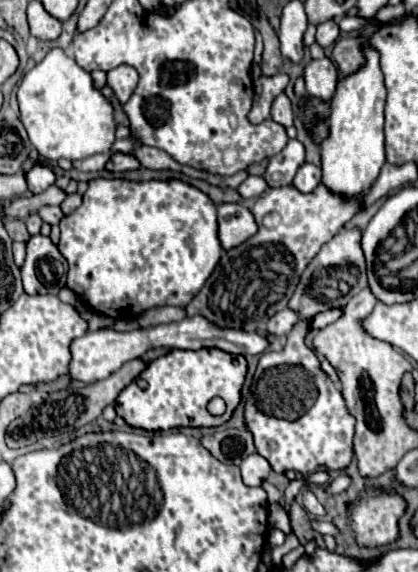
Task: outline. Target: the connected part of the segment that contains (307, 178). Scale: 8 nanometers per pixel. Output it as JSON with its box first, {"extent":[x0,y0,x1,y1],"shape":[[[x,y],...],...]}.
{"extent":[294,164,322,194],"shape":[[[304,164],[294,178],[294,188],[306,194],[306,192],[312,192],[320,182],[322,182],[322,170],[314,164]]]}

